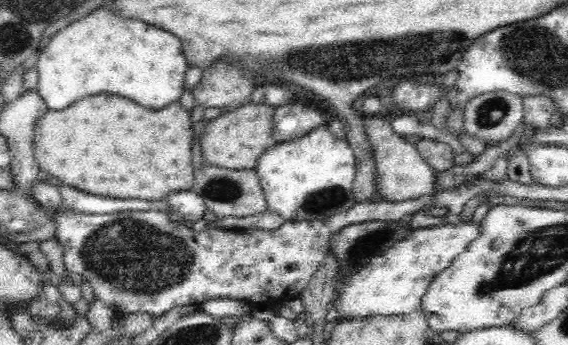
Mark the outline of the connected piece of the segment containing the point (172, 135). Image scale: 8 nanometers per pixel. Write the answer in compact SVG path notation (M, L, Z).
M98 94L80 98L63 111L47 110L39 117L35 123L34 157L40 170L47 171L54 182L79 191L113 199L162 201L169 193L193 187L191 144L194 132L190 112L183 109L180 102L161 108L161 111L149 111L125 97Z

